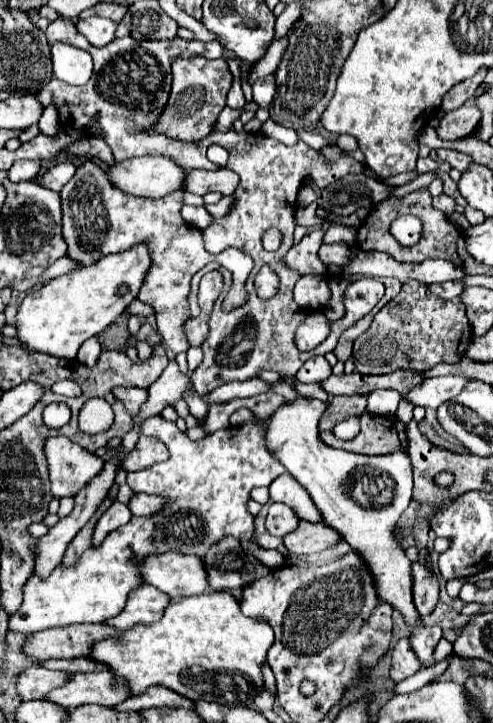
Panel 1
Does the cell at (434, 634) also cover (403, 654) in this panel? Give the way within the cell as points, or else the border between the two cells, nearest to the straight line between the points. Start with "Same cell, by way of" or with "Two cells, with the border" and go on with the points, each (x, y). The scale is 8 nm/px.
Two cells, with the border (409, 636), (412, 648), (414, 649), (414, 652), (416, 652), (416, 654), (418, 655), (421, 665)

